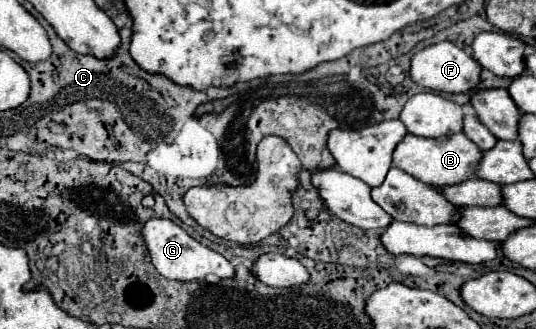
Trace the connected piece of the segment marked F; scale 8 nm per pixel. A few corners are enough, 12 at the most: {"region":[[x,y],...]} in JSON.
{"region":[[450,41],[420,49],[410,79],[430,91],[472,91],[482,67]]}

